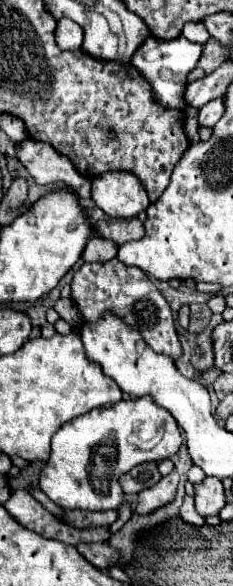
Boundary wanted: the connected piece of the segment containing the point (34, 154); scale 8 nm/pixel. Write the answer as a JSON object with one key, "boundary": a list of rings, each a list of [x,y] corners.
{"boundary":[[[29,138],[17,145],[17,159],[23,163],[23,167],[31,173],[31,177],[37,183],[69,185],[77,191],[81,199],[89,199],[89,179],[79,175],[71,161],[57,153],[50,144]]]}

